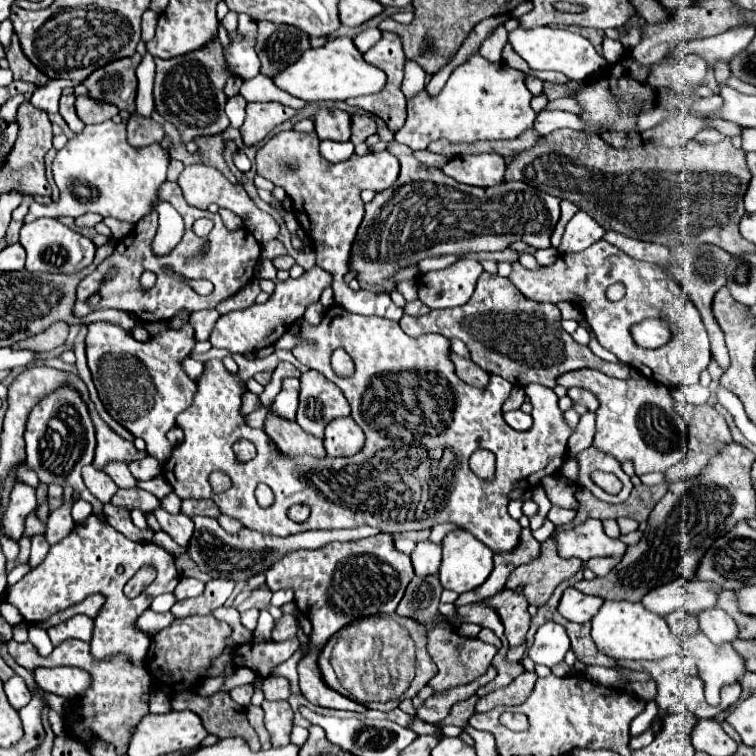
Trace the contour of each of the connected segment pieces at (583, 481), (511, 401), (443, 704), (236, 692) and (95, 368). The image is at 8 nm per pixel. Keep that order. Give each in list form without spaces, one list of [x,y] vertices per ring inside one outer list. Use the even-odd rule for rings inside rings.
[[[588,447],[584,449],[580,455],[578,455],[578,461],[580,461],[580,485],[586,485],[590,491],[592,487],[596,487],[596,483],[592,481],[592,471],[606,471],[606,473],[612,473],[616,475],[620,481],[622,481],[622,491],[618,495],[602,495],[602,501],[608,501],[608,503],[622,503],[628,499],[630,491],[632,491],[632,483],[630,483],[630,477],[622,471],[622,467],[618,465],[618,461],[606,453],[598,453],[598,449],[594,447]]]
[[[514,387],[512,389],[512,393],[510,393],[510,397],[508,397],[508,401],[504,403],[504,407],[502,407],[502,411],[512,411],[512,409],[520,409],[520,405],[522,405],[522,387]]]
[[[490,667],[482,677],[478,677],[476,681],[472,681],[468,685],[462,685],[462,687],[456,687],[456,689],[450,689],[450,691],[444,691],[442,695],[432,695],[430,699],[426,699],[422,703],[422,707],[418,707],[418,711],[416,711],[418,719],[422,719],[426,723],[434,723],[434,725],[442,723],[442,719],[448,715],[448,711],[450,711],[450,707],[454,703],[458,703],[458,701],[468,699],[470,695],[474,695],[476,689],[480,685],[486,685],[488,681],[492,681],[494,675],[496,675],[496,671],[494,671],[494,667]]]
[[[248,683],[248,685],[240,685],[240,687],[234,687],[230,691],[230,697],[242,705],[242,707],[248,707],[250,705],[250,699],[252,699],[252,693],[254,693],[254,687]]]
[[[112,323],[88,325],[86,357],[106,411],[134,437],[142,437],[148,453],[160,463],[172,453],[172,445],[166,439],[168,429],[176,423],[176,415],[194,401],[196,383],[180,367],[180,359],[188,357],[192,347],[194,331],[190,323],[180,329],[170,327],[154,335],[148,343],[136,341],[128,331]]]

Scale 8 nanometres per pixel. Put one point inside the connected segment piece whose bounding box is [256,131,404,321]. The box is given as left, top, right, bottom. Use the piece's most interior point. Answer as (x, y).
(325, 196)

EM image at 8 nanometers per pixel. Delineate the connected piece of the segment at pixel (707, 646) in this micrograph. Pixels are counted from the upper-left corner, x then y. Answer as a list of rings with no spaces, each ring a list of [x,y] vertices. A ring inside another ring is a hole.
[[[704,635],[684,639],[684,643],[688,643],[698,661],[698,675],[706,683],[706,701],[716,705],[720,689],[740,681],[746,675],[746,661],[742,661],[742,655],[736,653],[730,643],[712,645],[712,641],[708,641]]]

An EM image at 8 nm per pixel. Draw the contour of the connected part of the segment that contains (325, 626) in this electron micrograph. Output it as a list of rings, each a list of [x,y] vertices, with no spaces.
[[[378,533],[374,537],[350,541],[350,543],[332,543],[324,549],[306,551],[300,549],[296,553],[286,555],[282,561],[272,565],[266,571],[266,585],[272,591],[278,589],[292,589],[296,605],[302,615],[306,615],[312,623],[310,635],[310,651],[298,663],[300,675],[300,693],[314,705],[330,707],[330,709],[348,709],[356,713],[366,713],[364,705],[334,693],[320,675],[318,669],[318,655],[322,653],[324,645],[336,635],[342,627],[350,625],[350,621],[358,621],[362,617],[380,615],[380,613],[394,613],[408,583],[414,577],[414,569],[410,557],[400,553],[392,537],[386,533]]]

